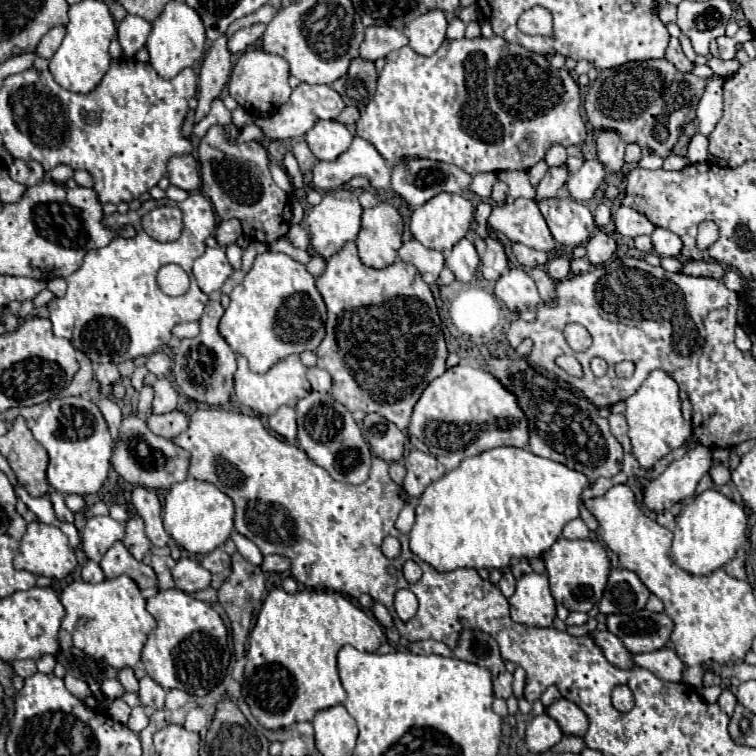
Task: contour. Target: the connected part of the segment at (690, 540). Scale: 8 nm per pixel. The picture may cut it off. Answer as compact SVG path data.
M705 490L685 504L683 512L677 516L675 536L671 544L673 562L689 574L707 576L717 568L723 568L735 558L747 532L747 514L743 506L735 504L719 490Z

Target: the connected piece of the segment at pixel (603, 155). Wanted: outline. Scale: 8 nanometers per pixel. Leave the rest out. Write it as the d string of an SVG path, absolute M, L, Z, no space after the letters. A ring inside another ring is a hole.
M599 130L599 134L597 134L597 156L607 168L611 168L613 172L621 172L621 168L625 164L623 152L625 152L625 142L621 140L621 136L617 136L617 132Z

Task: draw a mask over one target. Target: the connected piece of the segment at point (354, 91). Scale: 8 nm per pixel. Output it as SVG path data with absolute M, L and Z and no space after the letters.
M361 56L353 60L349 72L341 76L341 80L333 82L333 88L341 94L343 102L347 106L357 106L357 108L363 108L373 98L375 86L377 86L375 64Z

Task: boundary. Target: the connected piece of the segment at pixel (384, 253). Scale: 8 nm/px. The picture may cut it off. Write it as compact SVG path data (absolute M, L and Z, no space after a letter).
M387 202L363 210L357 248L363 264L371 268L391 266L401 246L399 232L403 234L403 218L399 210Z

